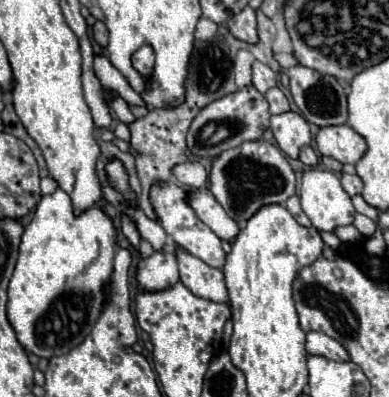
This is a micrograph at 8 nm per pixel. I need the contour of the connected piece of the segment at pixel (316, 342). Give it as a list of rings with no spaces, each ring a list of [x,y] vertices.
[[[318,331],[306,335],[306,351],[310,355],[322,355],[330,361],[350,361],[348,351],[344,349],[344,345],[340,345],[340,341]]]

